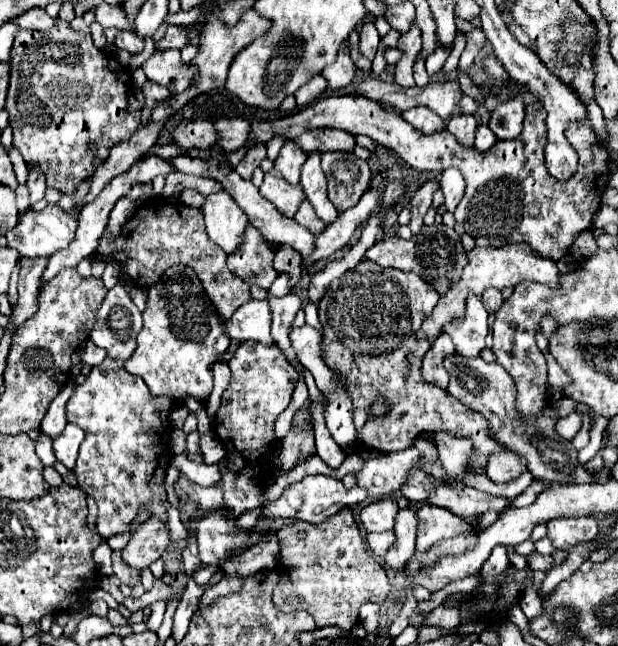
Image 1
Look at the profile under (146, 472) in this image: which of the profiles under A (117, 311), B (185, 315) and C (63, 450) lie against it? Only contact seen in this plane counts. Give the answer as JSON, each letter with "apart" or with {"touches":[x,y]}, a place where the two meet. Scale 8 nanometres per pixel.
{"A":{"touches":[115,358]},"B":{"touches":[146,384]},"C":{"touches":[81,443]}}

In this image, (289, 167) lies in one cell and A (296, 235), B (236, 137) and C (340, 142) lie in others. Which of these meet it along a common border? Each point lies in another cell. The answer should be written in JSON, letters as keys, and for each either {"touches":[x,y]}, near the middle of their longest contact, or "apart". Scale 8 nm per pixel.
{"A":"apart","B":"apart","C":{"touches":[299,148]}}

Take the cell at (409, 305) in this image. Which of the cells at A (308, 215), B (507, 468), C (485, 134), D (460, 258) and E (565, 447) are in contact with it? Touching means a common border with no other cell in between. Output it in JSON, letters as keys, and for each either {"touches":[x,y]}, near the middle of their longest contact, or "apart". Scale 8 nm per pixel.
{"A":"apart","B":{"touches":[497,452]},"C":"apart","D":{"touches":[429,284]},"E":{"touches":[476,411]}}

